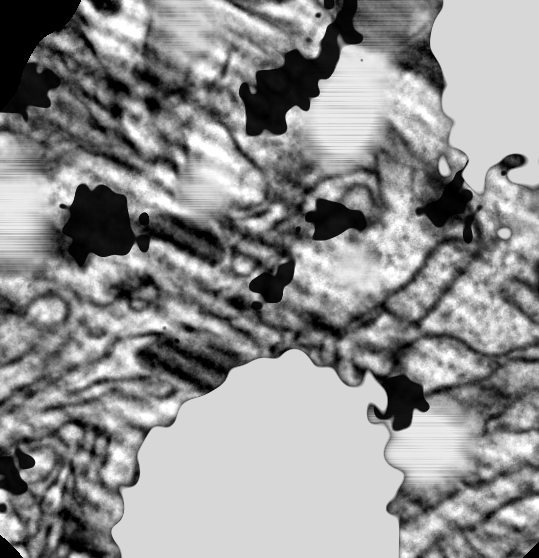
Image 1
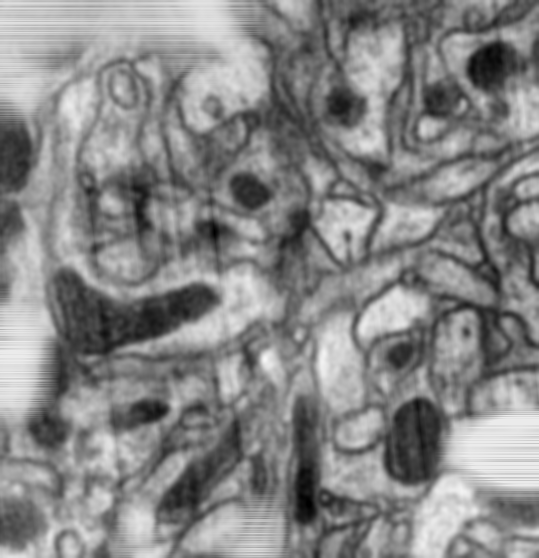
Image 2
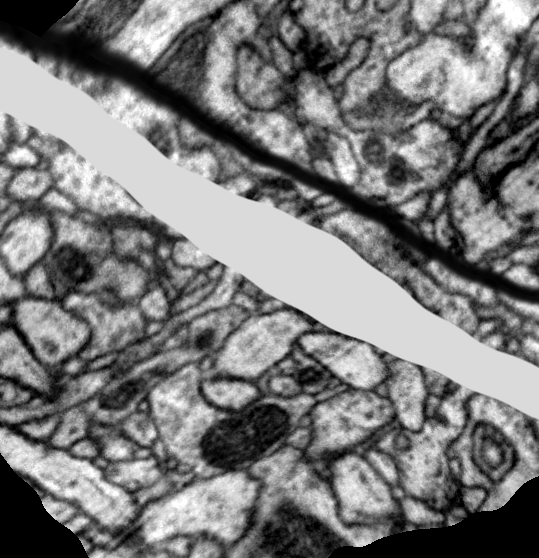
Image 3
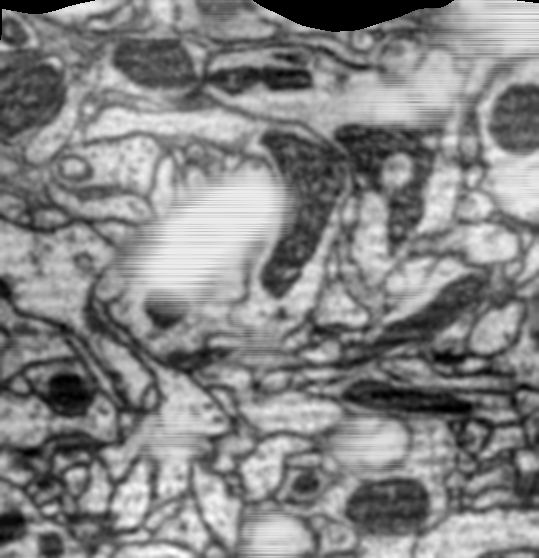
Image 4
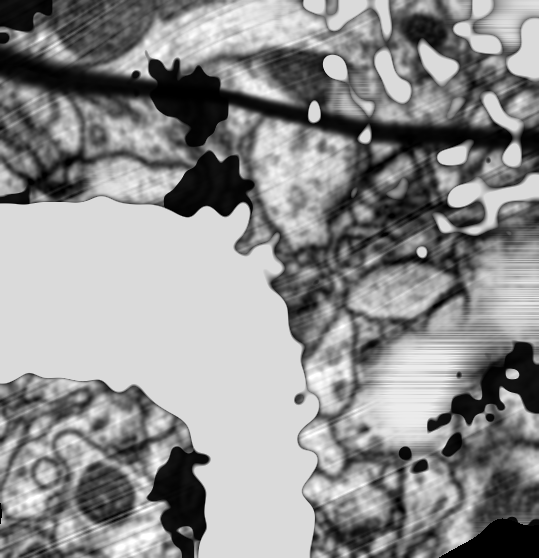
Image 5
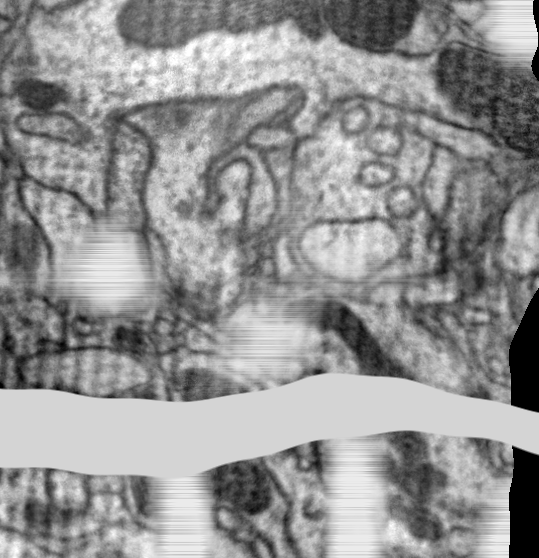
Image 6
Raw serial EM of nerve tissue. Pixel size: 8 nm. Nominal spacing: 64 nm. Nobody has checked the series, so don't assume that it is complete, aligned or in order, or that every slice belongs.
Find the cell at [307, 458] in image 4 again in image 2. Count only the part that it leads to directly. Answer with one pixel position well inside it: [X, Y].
[375, 356]

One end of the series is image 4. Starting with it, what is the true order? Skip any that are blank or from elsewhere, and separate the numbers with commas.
4, 2, 3, 5, 1, 6

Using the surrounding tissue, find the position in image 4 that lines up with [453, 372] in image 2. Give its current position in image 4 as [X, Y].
[316, 537]

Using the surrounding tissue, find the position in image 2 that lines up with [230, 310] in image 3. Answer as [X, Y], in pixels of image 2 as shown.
[297, 381]

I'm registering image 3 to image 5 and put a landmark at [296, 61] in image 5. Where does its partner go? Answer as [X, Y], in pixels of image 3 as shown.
[169, 61]

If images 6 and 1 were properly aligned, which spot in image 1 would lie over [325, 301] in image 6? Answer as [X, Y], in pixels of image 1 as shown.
[198, 225]

